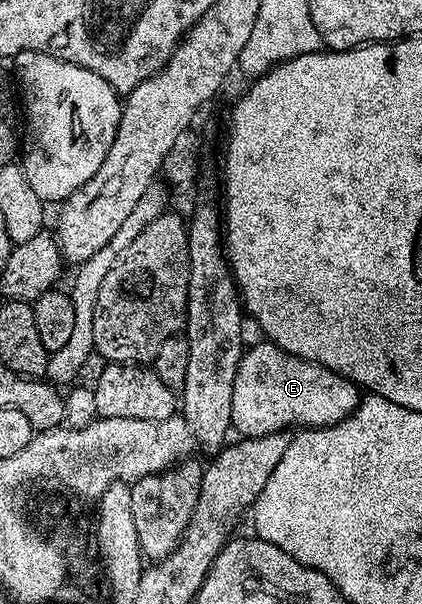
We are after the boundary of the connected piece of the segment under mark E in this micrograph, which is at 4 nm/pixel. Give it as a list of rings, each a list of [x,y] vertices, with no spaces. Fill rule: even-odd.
[[[263,341],[247,348],[234,377],[234,399],[230,405],[232,431],[245,439],[266,437],[289,429],[332,427],[355,411],[361,388],[346,377],[301,355],[286,353],[277,343]]]

